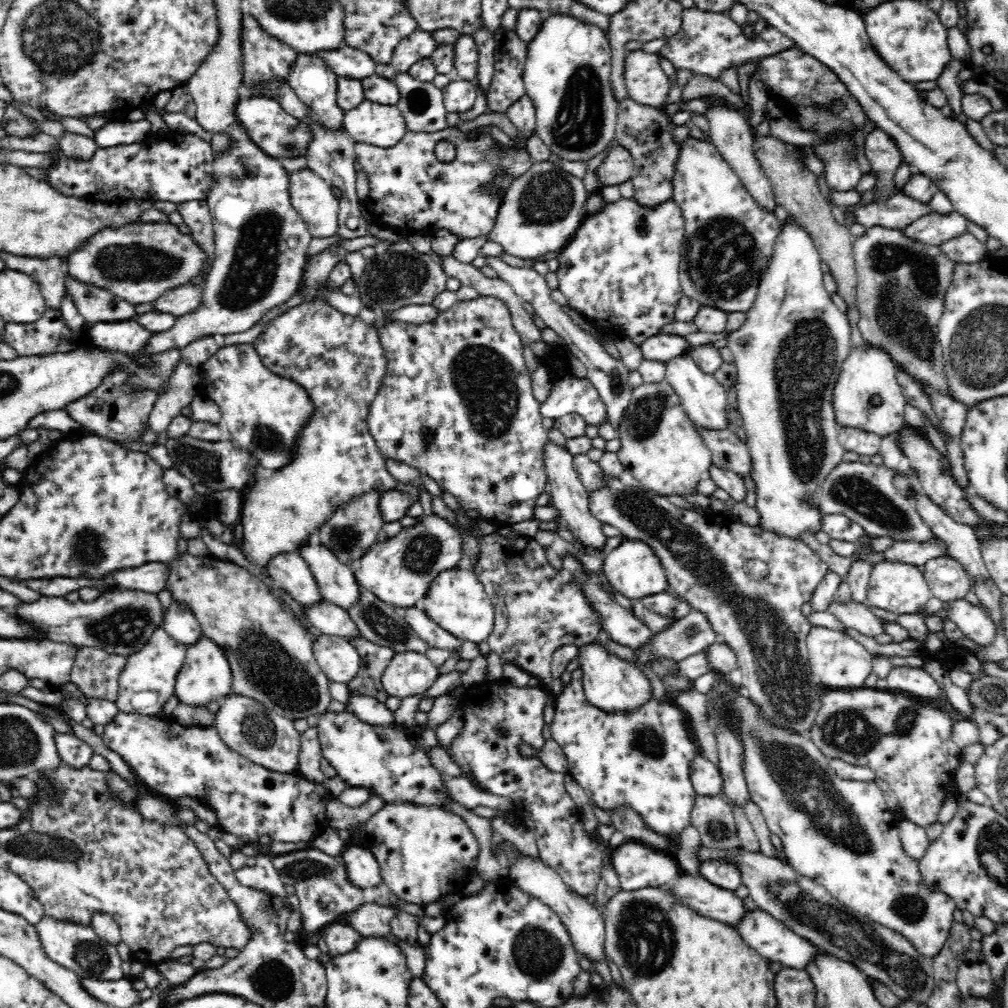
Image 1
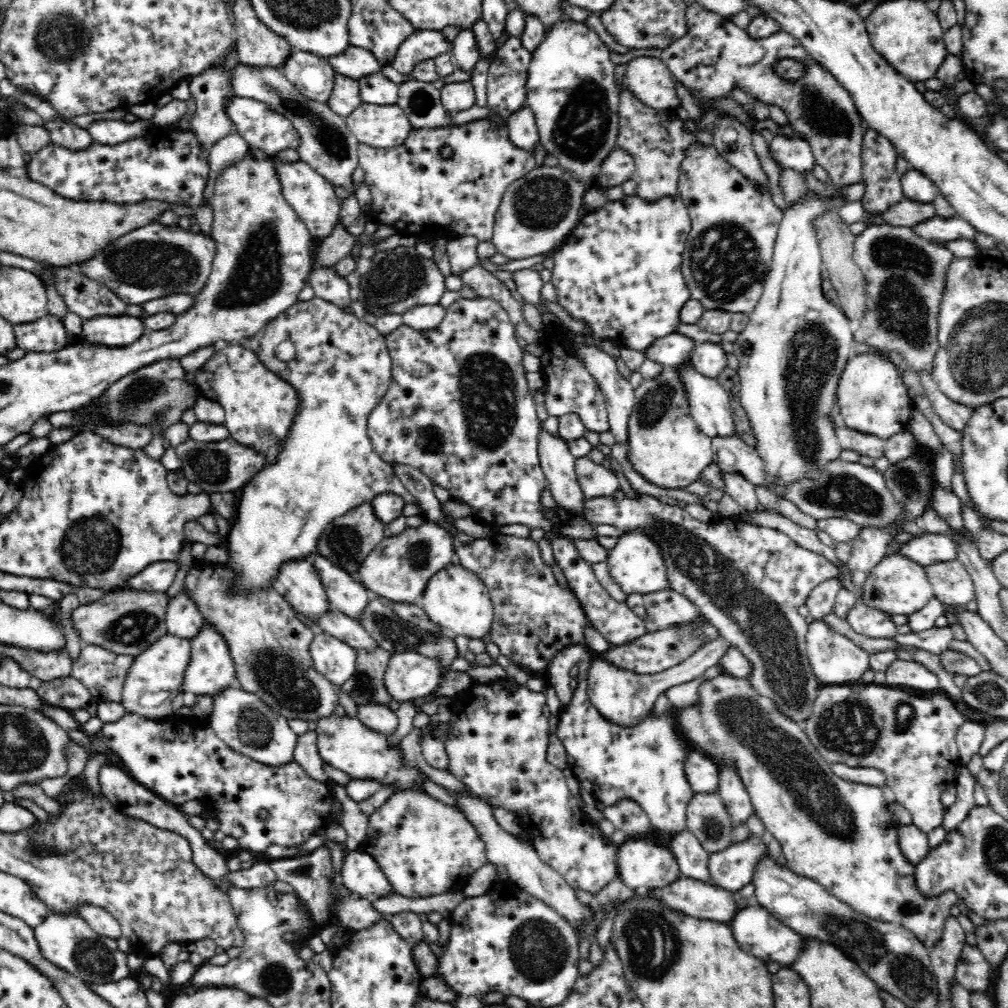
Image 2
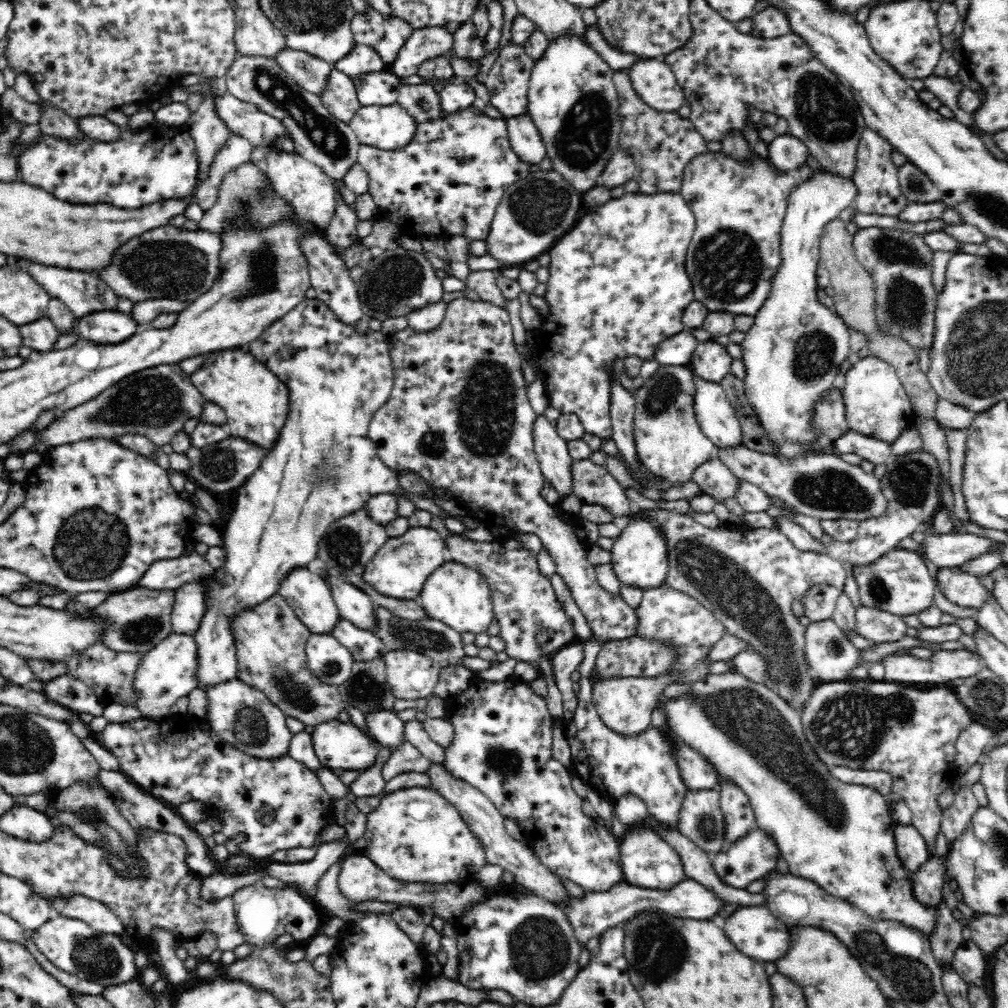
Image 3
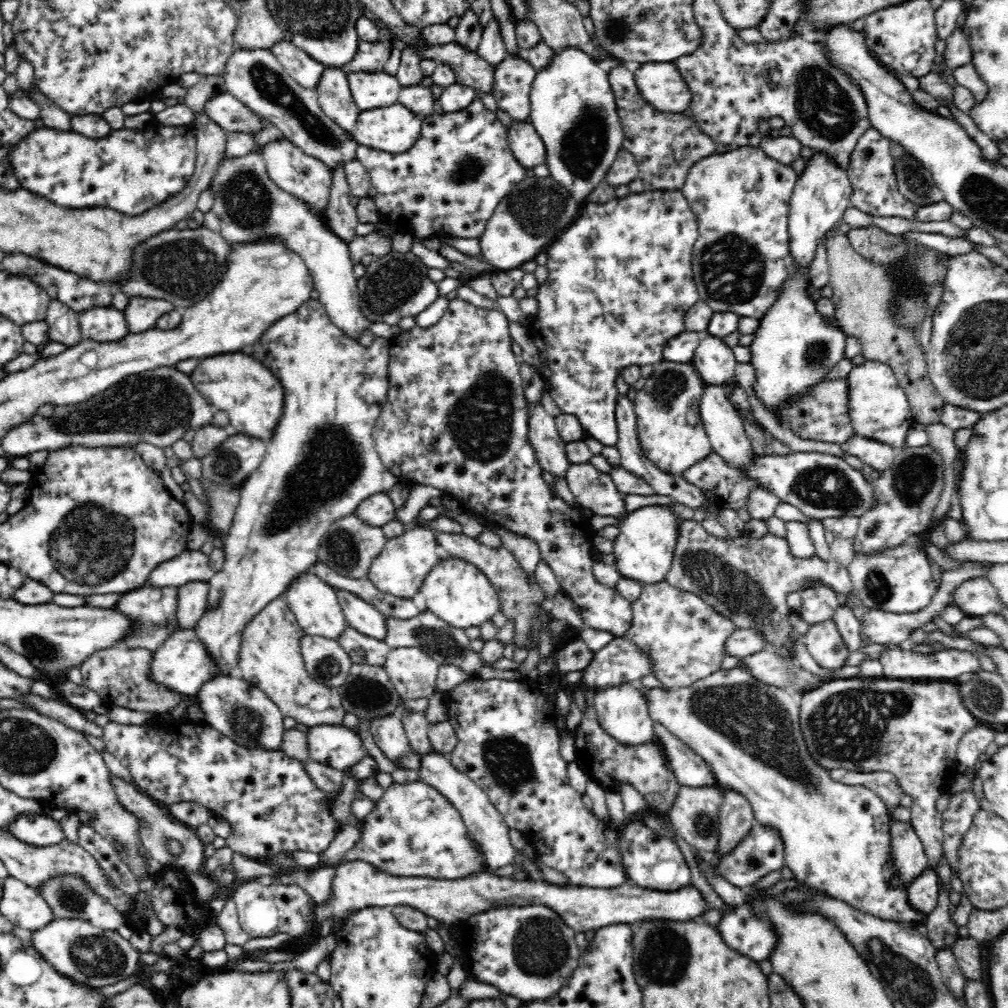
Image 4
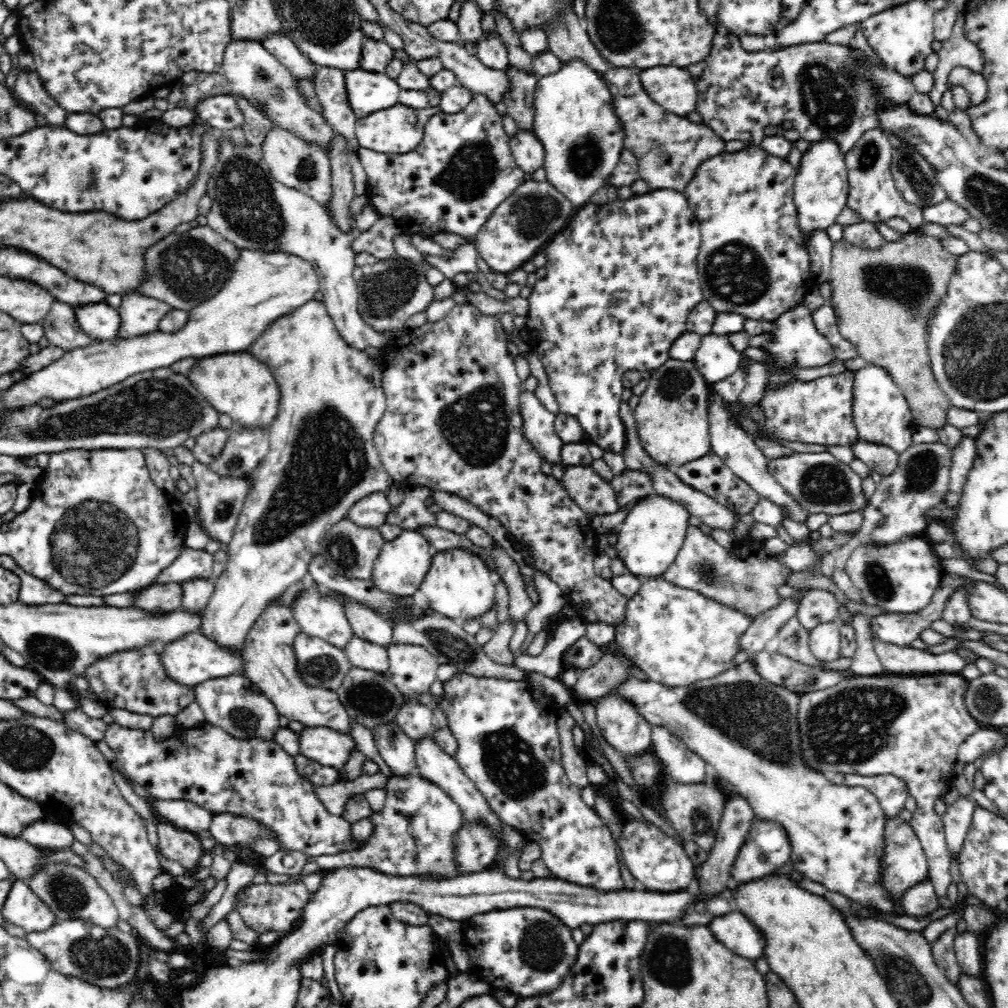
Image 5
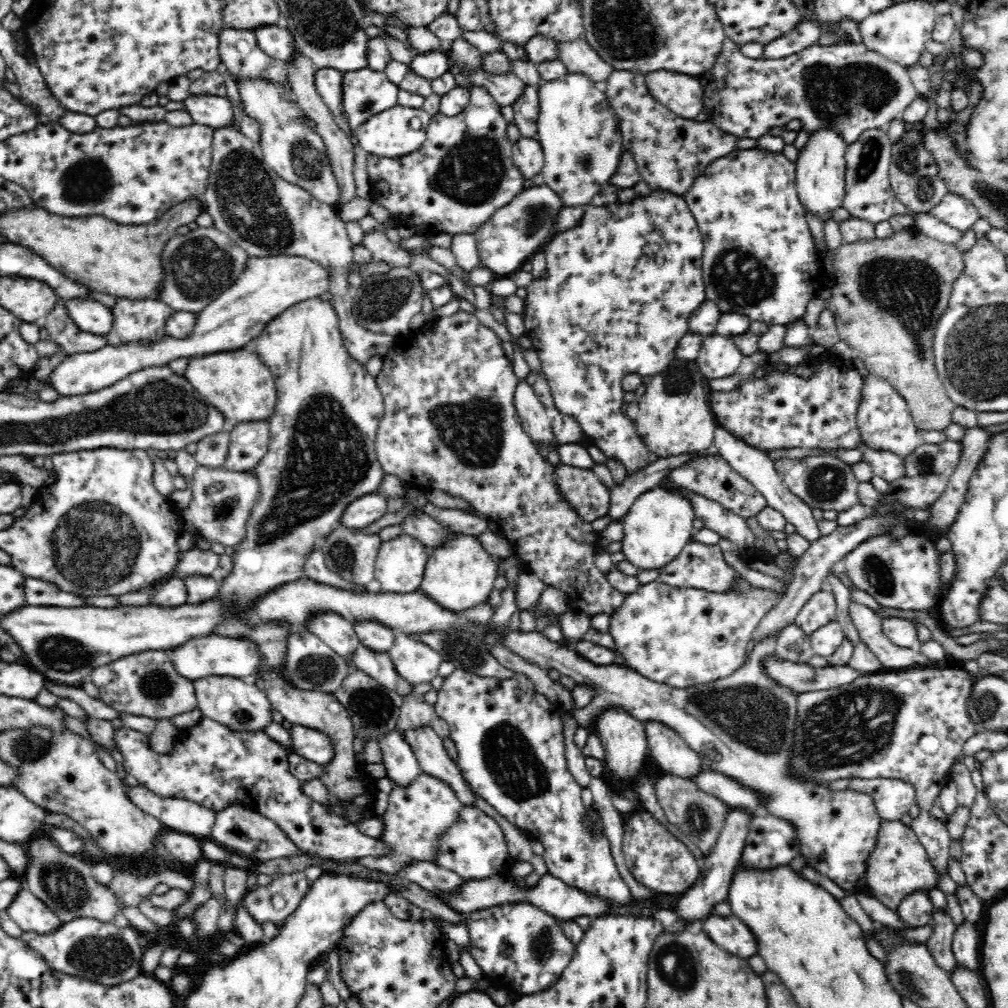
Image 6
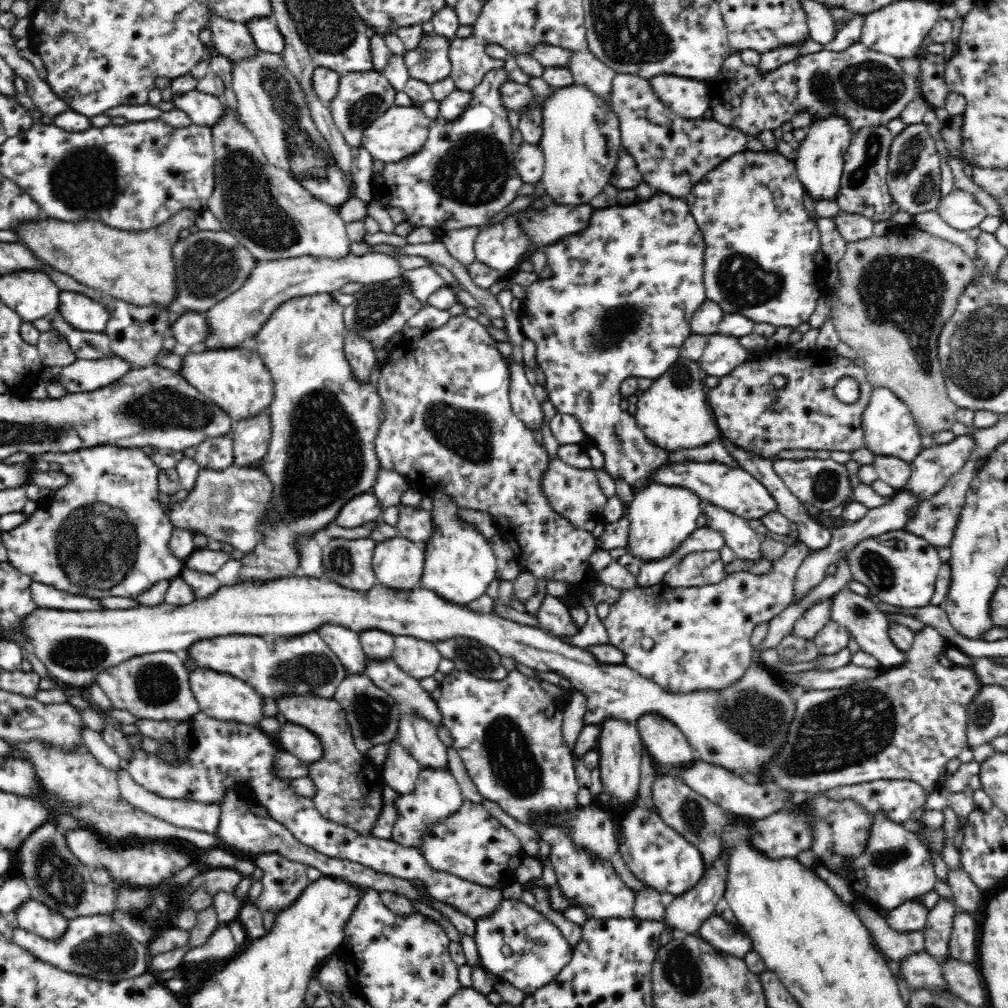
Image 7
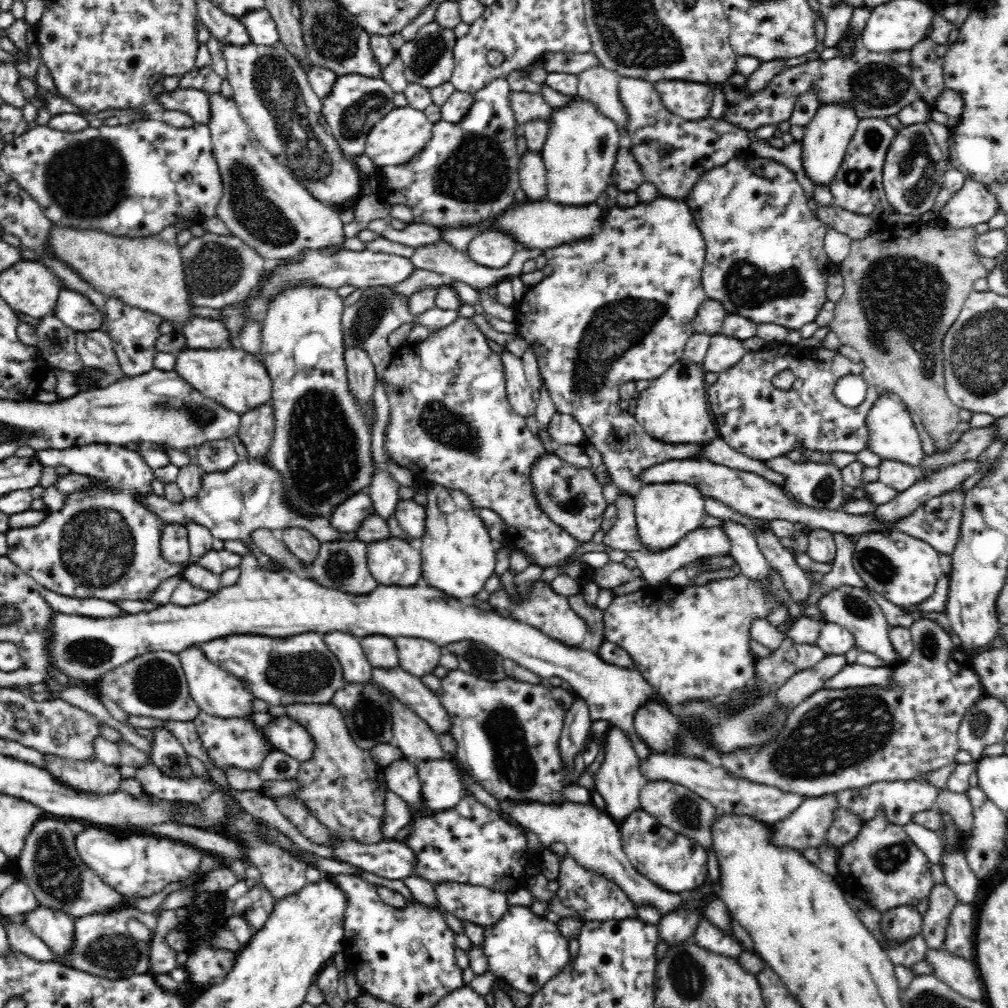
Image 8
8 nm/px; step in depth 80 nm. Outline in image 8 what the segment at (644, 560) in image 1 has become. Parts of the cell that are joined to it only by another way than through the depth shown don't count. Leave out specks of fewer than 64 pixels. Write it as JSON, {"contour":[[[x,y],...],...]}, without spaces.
{"contour":[[[660,482],[644,485],[633,498],[642,541],[652,551],[664,551],[685,535],[702,526],[707,515],[705,497],[700,489],[687,482]]]}

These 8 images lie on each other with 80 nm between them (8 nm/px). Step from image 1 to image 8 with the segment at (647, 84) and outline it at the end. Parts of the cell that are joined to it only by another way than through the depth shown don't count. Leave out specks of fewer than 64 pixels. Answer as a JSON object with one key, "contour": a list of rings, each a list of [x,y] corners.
{"contour":[[[660,80],[655,88],[665,107],[685,121],[710,117],[713,86],[682,80]]]}

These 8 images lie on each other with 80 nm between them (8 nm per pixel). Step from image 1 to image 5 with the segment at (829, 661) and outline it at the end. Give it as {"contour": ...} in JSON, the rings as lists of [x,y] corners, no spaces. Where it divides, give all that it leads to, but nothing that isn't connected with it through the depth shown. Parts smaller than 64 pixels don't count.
{"contour":[[[836,620],[809,632],[809,647],[818,660],[836,660],[840,654],[841,624]]]}

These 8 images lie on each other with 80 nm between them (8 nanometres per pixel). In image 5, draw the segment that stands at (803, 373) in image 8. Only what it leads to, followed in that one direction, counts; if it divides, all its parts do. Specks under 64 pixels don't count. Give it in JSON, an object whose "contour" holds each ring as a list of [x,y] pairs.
{"contour":[[[847,369],[812,381],[792,380],[786,384],[769,384],[758,402],[722,400],[724,409],[730,413],[734,423],[744,429],[754,442],[766,439],[777,442],[802,442],[802,444],[824,444],[826,446],[849,446],[859,439],[853,419],[855,372]]]}

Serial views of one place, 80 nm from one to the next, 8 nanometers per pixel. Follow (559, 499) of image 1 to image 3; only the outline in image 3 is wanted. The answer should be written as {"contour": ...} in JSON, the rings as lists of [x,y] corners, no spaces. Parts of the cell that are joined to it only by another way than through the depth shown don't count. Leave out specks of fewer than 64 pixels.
{"contour":[[[538,414],[532,426],[532,438],[536,460],[545,478],[562,497],[572,494],[573,460],[568,443],[558,434],[555,423],[545,414]]]}

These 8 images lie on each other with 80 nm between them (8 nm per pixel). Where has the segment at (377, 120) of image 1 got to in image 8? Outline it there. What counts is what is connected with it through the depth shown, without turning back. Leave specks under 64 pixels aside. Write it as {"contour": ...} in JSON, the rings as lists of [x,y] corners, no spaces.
{"contour":[[[406,105],[394,107],[386,116],[383,116],[368,133],[366,140],[366,158],[376,166],[391,167],[403,165],[416,154],[422,152],[431,140],[433,123],[428,121],[424,111]]]}

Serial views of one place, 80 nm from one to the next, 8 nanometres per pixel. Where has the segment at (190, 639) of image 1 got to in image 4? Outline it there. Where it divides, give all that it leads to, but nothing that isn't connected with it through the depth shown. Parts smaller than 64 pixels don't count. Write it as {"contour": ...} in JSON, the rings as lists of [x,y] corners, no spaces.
{"contour":[[[208,581],[187,582],[177,589],[177,621],[182,629],[193,630],[206,612],[209,583]]]}

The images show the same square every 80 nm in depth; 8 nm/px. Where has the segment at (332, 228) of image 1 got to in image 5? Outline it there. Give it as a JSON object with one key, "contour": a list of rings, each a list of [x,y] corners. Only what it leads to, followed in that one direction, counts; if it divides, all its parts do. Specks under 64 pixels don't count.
{"contour":[[[253,102],[252,106],[271,121],[271,128],[264,138],[264,143],[261,145],[263,158],[269,166],[270,174],[278,182],[284,184],[284,186],[298,188],[308,196],[314,198],[316,202],[327,205],[332,198],[333,182],[331,177],[331,164],[325,148],[320,147],[318,143],[304,141],[304,139],[297,136],[297,134],[282,128],[277,122],[273,122],[273,120],[269,118],[269,114],[265,112],[263,106],[253,104]]]}

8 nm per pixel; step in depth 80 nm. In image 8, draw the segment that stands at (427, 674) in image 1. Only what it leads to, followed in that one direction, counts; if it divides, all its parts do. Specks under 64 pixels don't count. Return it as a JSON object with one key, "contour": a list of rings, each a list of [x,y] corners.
{"contour":[[[400,637],[394,639],[399,666],[419,678],[432,674],[439,665],[443,647],[425,639]]]}

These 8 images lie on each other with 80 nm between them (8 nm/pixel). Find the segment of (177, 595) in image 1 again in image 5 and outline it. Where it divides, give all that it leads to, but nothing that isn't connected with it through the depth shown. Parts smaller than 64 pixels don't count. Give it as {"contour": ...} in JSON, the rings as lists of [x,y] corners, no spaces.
{"contour":[[[270,605],[259,616],[248,632],[241,653],[245,660],[244,675],[248,677],[274,703],[280,715],[289,721],[296,720],[304,727],[332,728],[342,734],[351,730],[351,716],[340,702],[336,691],[308,686],[296,671],[296,655],[292,644],[298,634],[303,633],[300,624],[284,605]]]}

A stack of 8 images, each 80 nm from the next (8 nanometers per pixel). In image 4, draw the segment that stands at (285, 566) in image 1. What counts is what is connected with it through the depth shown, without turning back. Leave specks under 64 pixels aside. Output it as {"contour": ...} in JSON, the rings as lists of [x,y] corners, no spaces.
{"contour":[[[310,573],[296,577],[296,580],[289,584],[286,596],[290,610],[295,614],[305,635],[322,636],[339,642],[340,636],[344,636],[344,630],[348,630],[349,626],[338,600],[337,589],[320,581],[320,577]]]}

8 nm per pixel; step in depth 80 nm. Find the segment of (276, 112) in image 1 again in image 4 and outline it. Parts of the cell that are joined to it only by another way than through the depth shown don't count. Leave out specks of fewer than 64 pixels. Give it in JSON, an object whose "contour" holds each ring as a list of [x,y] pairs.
{"contour":[[[229,93],[210,98],[201,112],[227,132],[250,135],[262,126],[260,118],[252,113],[252,109]]]}

